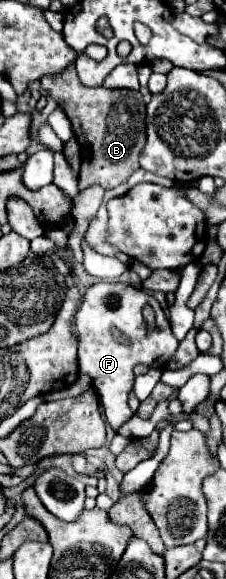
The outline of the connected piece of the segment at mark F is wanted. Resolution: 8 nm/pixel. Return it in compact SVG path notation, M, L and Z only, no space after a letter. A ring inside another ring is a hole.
M94 283L84 295L76 311L76 337L78 337L78 371L86 373L92 379L92 385L100 397L108 423L118 431L122 423L132 417L128 400L134 385L134 367L138 363L154 369L166 369L168 359L178 349L178 341L170 329L170 323L164 317L160 303L142 289L136 289L126 283ZM108 297L118 297L118 307L108 307ZM144 305L150 305L156 313L156 329L148 329L146 319L142 317ZM112 329L124 333L130 343L116 343L112 339Z

